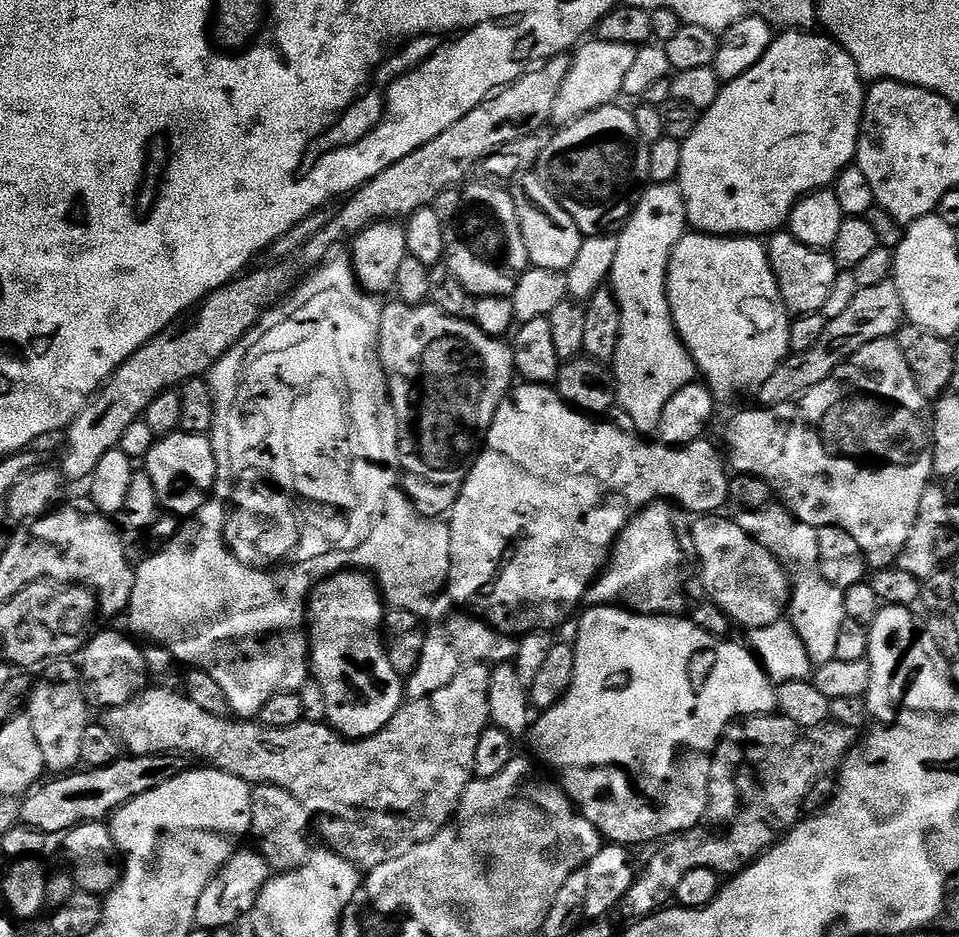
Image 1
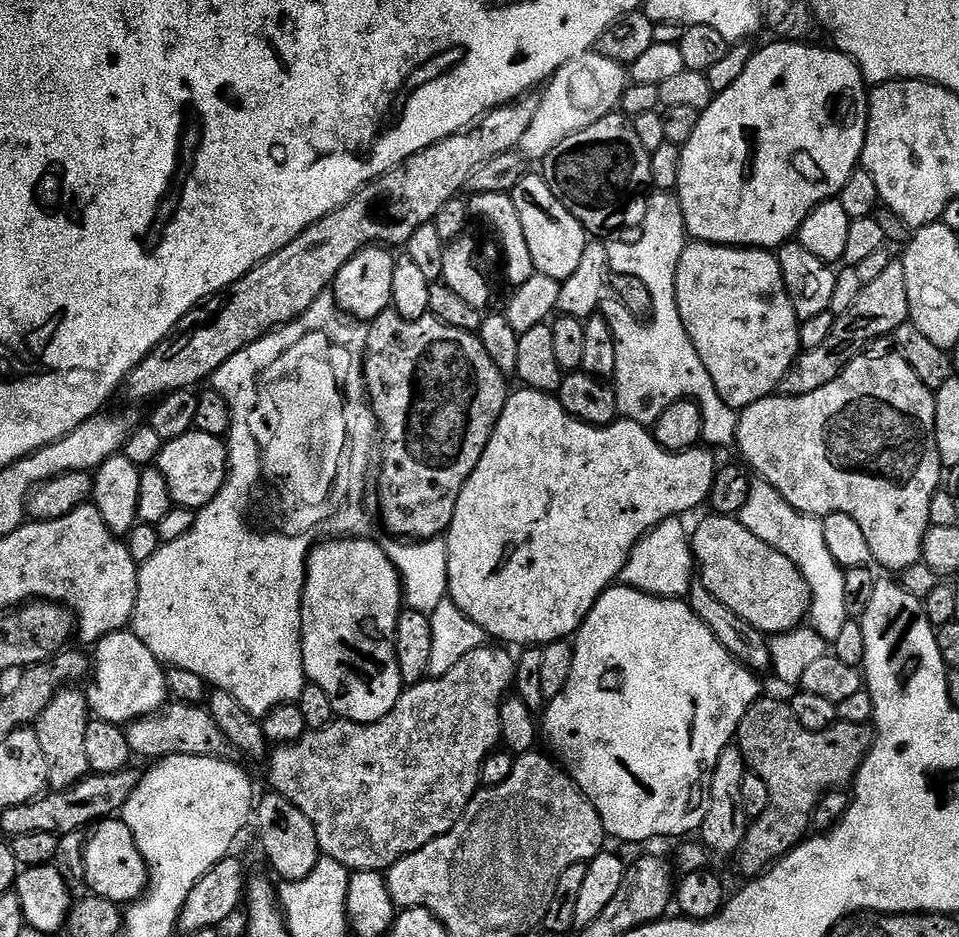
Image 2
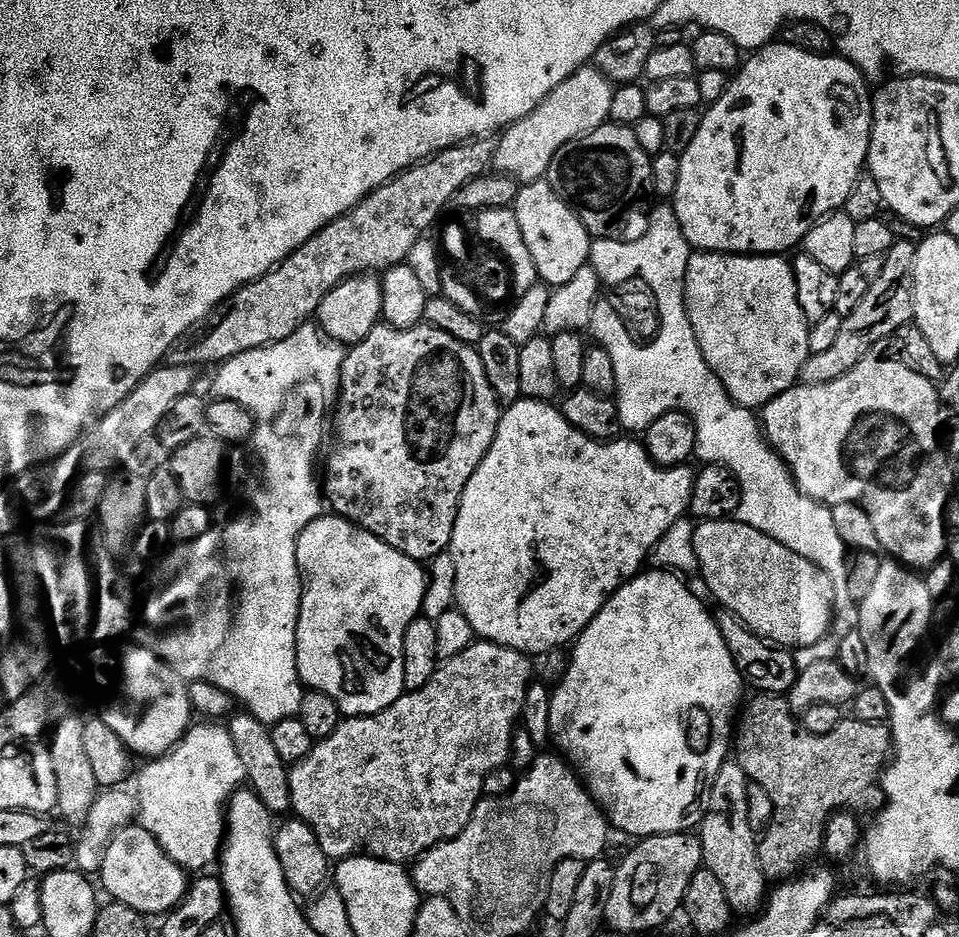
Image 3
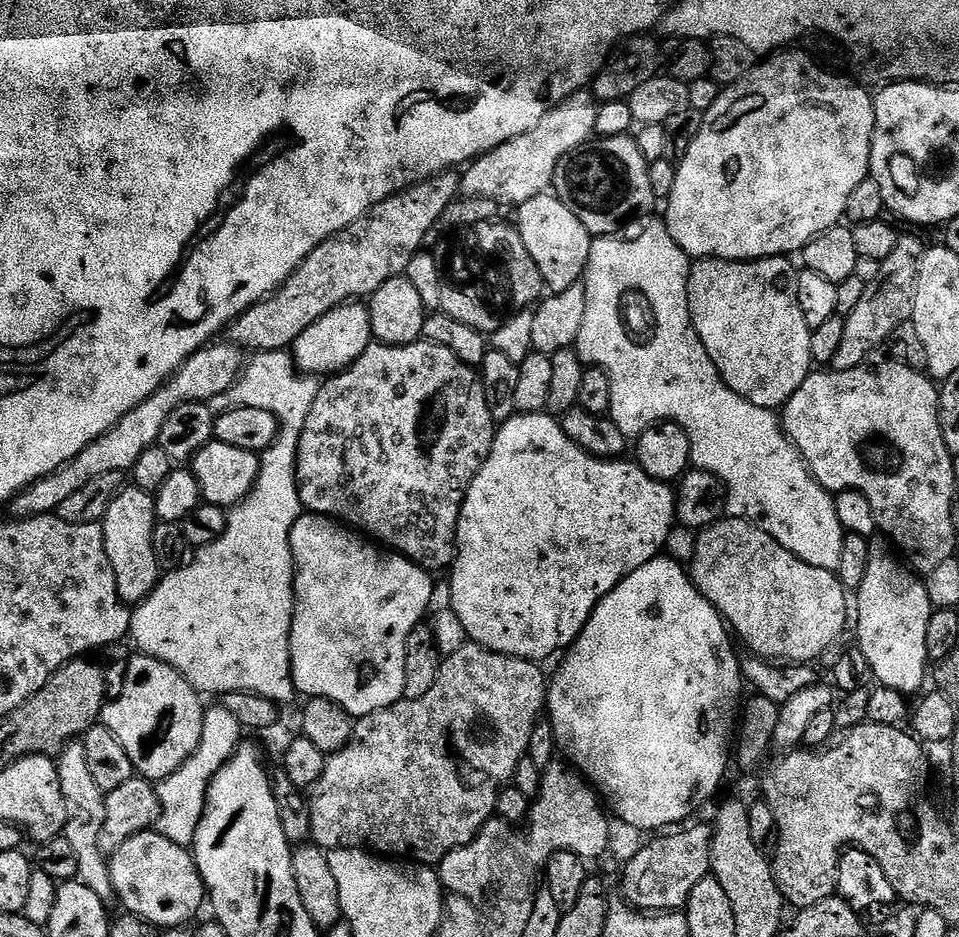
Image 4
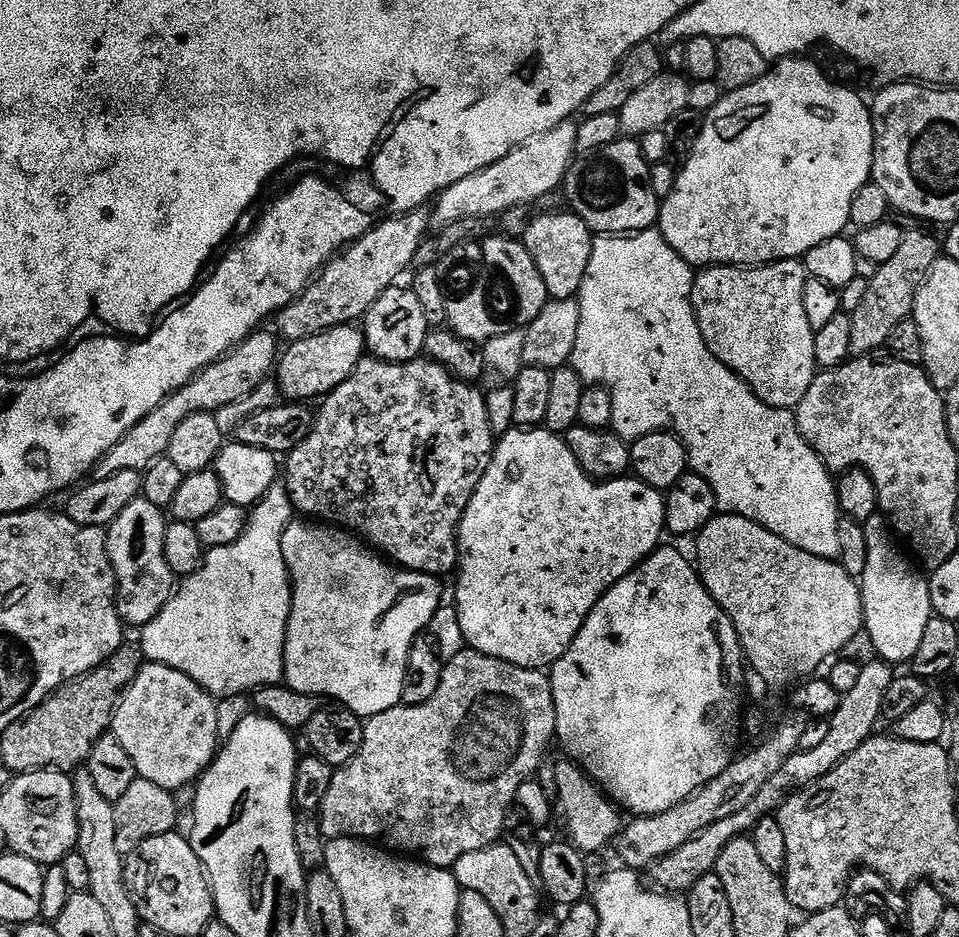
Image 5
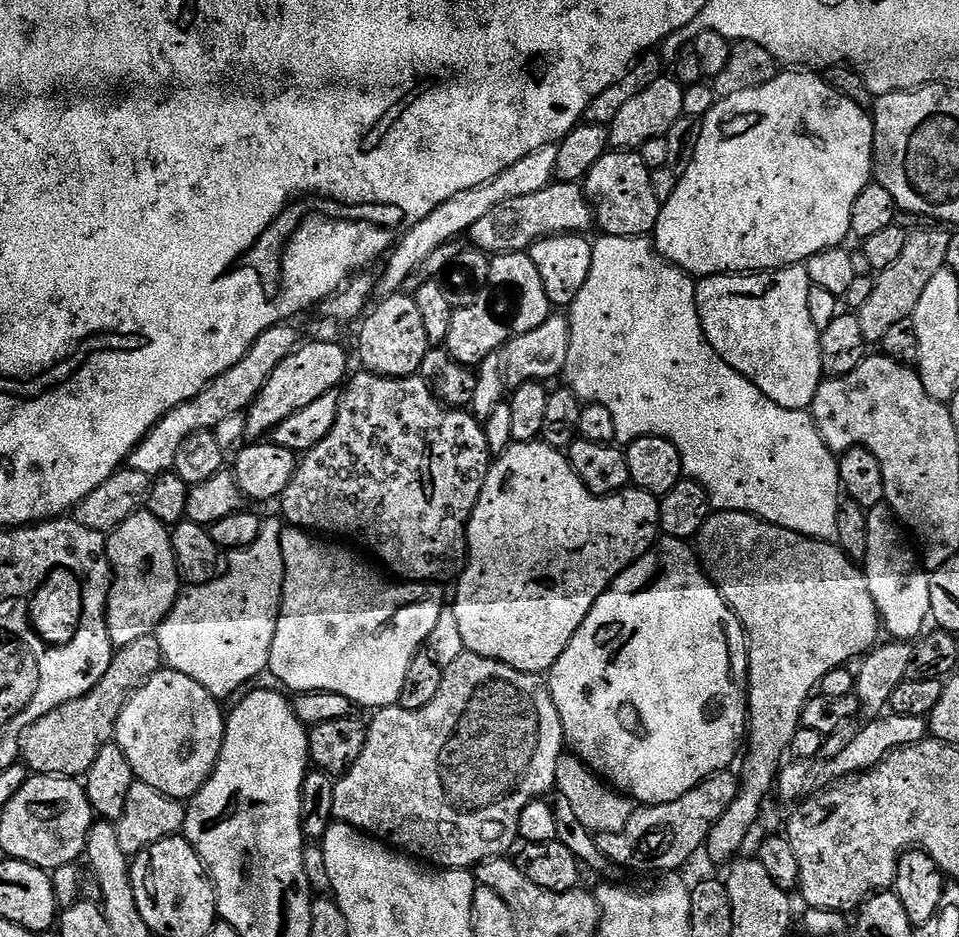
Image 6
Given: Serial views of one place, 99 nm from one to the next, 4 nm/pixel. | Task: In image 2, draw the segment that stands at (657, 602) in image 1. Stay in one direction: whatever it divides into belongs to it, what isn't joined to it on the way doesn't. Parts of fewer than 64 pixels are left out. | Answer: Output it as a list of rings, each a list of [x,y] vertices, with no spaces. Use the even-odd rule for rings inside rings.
[[[680,518],[664,520],[636,543],[622,573],[627,587],[661,598],[687,597],[694,583],[694,557],[690,532],[687,527],[684,529],[684,522]]]

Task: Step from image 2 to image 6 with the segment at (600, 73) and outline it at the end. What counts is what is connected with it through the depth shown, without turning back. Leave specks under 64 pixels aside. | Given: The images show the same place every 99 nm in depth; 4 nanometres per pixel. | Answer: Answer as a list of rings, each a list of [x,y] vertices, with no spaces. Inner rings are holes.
[[[548,144],[542,150],[534,150],[534,154],[526,154],[526,158],[521,158],[518,162],[514,162],[514,166],[502,170],[502,174],[498,174],[490,182],[482,186],[474,186],[470,190],[462,190],[462,194],[454,194],[454,198],[442,202],[442,206],[430,210],[430,214],[426,214],[422,222],[407,229],[395,247],[391,249],[387,257],[388,265],[385,266],[380,280],[378,276],[379,295],[381,297],[397,295],[403,289],[406,278],[414,274],[414,270],[429,254],[434,254],[434,250],[438,250],[438,246],[442,246],[447,240],[455,240],[471,233],[474,222],[490,214],[494,206],[510,198],[524,198],[526,194],[538,194],[538,190],[553,183],[557,162],[556,144]]]

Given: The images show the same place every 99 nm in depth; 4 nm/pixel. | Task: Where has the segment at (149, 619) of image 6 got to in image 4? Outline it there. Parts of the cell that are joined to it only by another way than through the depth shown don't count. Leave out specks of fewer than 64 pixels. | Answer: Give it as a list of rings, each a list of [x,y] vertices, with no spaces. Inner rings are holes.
[[[135,486],[121,487],[104,515],[102,527],[106,554],[116,575],[118,594],[129,606],[135,606],[146,599],[162,579],[162,569],[158,558],[154,558],[152,541],[157,523],[155,495]]]

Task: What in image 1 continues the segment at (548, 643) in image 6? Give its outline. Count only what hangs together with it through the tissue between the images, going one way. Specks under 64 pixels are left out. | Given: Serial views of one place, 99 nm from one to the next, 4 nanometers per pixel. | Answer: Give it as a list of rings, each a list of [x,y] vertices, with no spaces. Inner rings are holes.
[[[520,382],[513,387],[512,391],[504,397],[504,401],[500,403],[498,414],[494,418],[494,422],[488,431],[488,437],[484,439],[484,447],[480,453],[480,457],[474,462],[474,466],[470,470],[470,474],[466,478],[466,482],[462,486],[462,494],[458,498],[458,502],[452,507],[450,513],[450,523],[448,529],[450,530],[450,570],[448,571],[448,582],[446,585],[447,595],[451,596],[453,605],[459,606],[461,609],[467,610],[469,613],[475,614],[484,623],[489,624],[490,627],[496,628],[499,632],[507,632],[509,634],[523,634],[525,632],[543,632],[545,630],[556,630],[556,627],[571,614],[576,608],[576,603],[579,600],[583,601],[587,597],[588,589],[596,582],[597,576],[604,570],[605,564],[610,559],[613,544],[620,536],[620,531],[628,525],[628,521],[640,511],[641,508],[648,507],[649,504],[657,502],[671,502],[673,505],[679,506],[683,511],[689,514],[716,514],[721,511],[723,504],[729,503],[728,499],[728,482],[730,479],[730,468],[726,463],[725,457],[715,448],[714,445],[708,441],[708,438],[701,438],[696,440],[693,444],[685,444],[683,446],[669,446],[659,442],[647,444],[643,435],[637,434],[635,431],[623,428],[620,424],[604,424],[608,422],[601,422],[599,419],[593,418],[585,413],[577,412],[572,405],[567,404],[559,394],[556,393],[555,387],[546,384],[529,384],[527,382]]]

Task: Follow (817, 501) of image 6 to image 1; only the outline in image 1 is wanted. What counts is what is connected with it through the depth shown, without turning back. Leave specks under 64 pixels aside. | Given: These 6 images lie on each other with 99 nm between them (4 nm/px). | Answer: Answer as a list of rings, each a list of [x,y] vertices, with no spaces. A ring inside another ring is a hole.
[[[653,183],[645,187],[636,211],[628,217],[622,228],[624,233],[619,233],[616,241],[618,254],[614,254],[614,266],[610,277],[610,288],[615,293],[621,310],[621,334],[614,359],[616,398],[619,407],[621,409],[624,407],[625,414],[632,419],[631,427],[640,434],[655,433],[659,429],[662,410],[666,410],[666,402],[670,402],[670,398],[674,398],[674,394],[678,394],[682,386],[693,383],[698,372],[688,348],[676,333],[668,301],[668,263],[674,246],[678,246],[688,227],[684,195],[679,183]],[[769,506],[757,512],[740,512],[735,521],[742,526],[742,530],[746,530],[746,534],[750,534],[758,543],[766,546],[770,554],[776,556],[794,581],[790,597],[790,621],[805,642],[813,665],[819,666],[836,659],[838,630],[846,618],[844,593],[828,581],[828,577],[820,570],[816,529],[796,519],[783,506]]]

